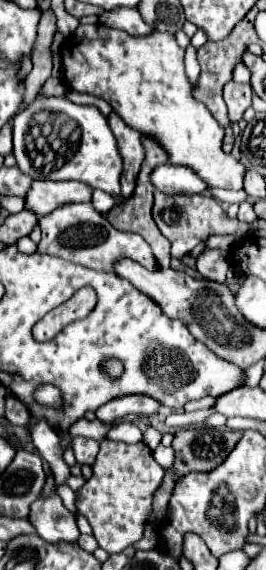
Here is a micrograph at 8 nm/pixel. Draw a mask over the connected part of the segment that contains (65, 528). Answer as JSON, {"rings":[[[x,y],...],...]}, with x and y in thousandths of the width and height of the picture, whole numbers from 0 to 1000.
{"rings":[[[154,867],[117,884],[109,916],[124,916],[132,933],[177,951],[289,951],[305,937],[282,905],[237,888],[214,867]]]}

